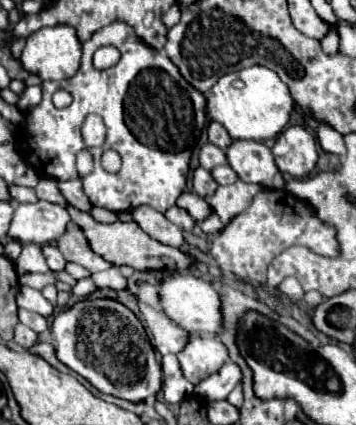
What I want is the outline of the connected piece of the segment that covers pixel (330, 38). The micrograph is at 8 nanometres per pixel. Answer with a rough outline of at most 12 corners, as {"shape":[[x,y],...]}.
{"shape":[[329,31],[321,39],[321,47],[327,55],[339,51],[339,37]]}

